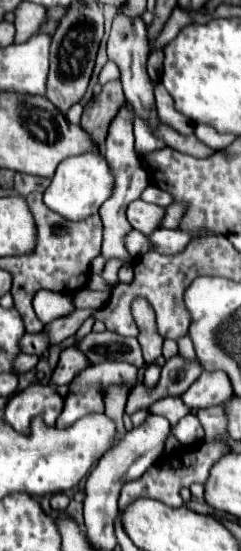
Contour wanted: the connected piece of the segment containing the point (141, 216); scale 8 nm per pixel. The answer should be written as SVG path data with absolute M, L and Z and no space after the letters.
M134 200L128 206L126 216L128 216L128 222L132 224L134 230L140 230L142 234L150 236L154 230L160 228L160 222L164 218L164 208L142 202L142 200Z

